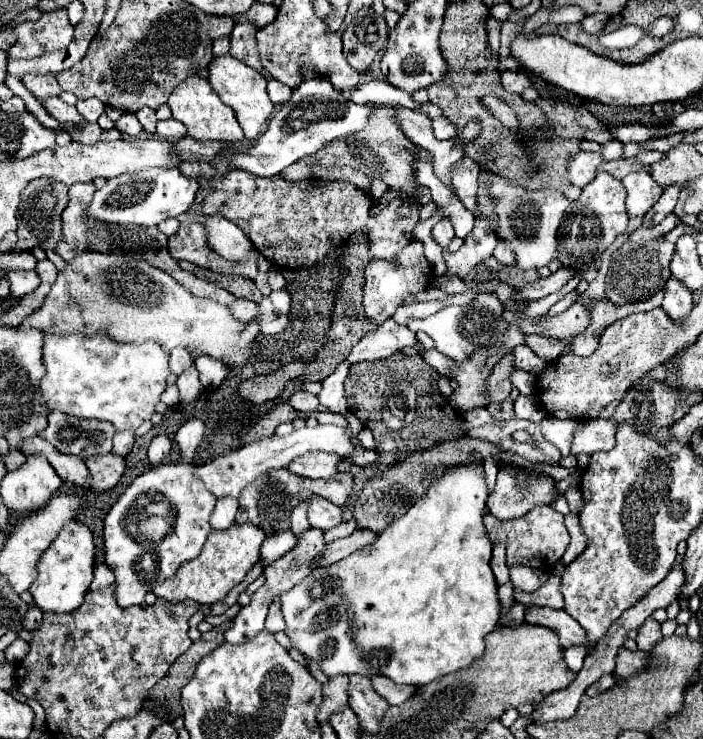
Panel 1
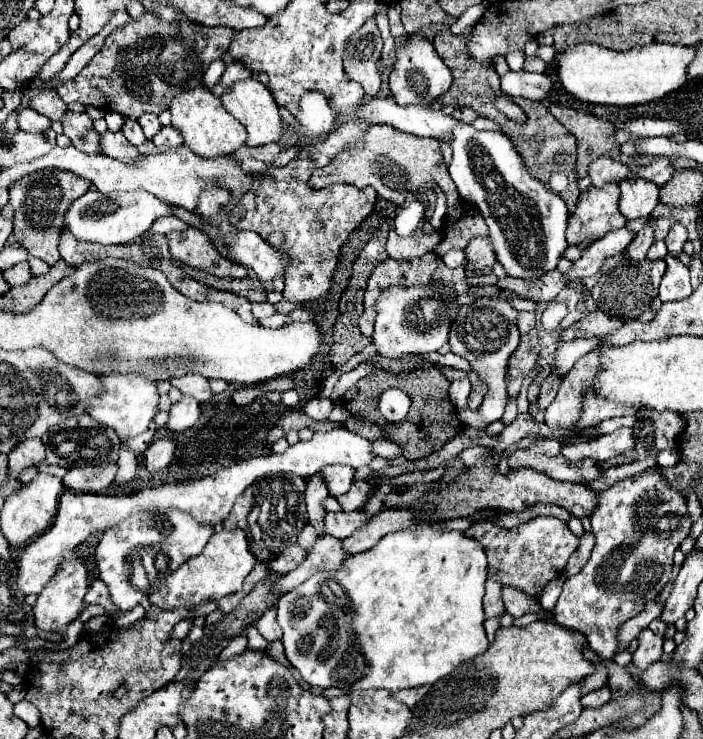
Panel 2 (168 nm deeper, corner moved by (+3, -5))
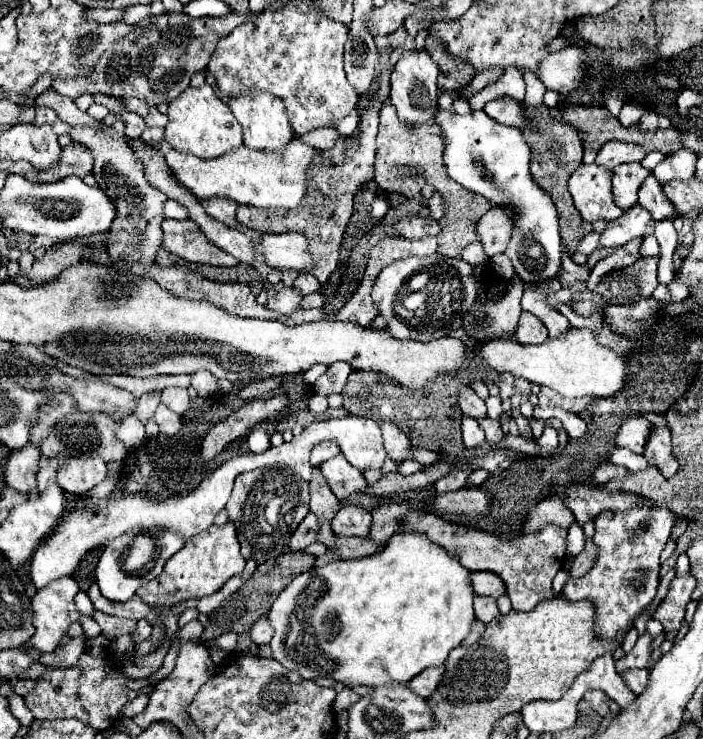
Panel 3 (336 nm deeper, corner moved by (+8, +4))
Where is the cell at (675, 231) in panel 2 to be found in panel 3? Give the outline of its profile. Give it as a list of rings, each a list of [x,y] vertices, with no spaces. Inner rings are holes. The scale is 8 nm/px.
[[[649,175],[639,189],[639,205],[645,207],[655,221],[677,217],[675,207],[663,193],[663,185],[653,175]]]

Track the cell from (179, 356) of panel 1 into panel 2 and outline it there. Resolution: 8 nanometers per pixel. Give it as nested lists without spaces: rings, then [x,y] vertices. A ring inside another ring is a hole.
[[[186,374],[186,376],[180,376],[180,378],[172,378],[170,382],[182,394],[188,394],[188,396],[196,398],[198,402],[206,402],[212,396],[210,386],[208,386],[208,380],[202,378],[202,374]]]

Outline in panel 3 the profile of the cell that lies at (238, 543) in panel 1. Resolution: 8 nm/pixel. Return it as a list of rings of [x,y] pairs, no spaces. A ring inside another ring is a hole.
[[[227,521],[225,525],[211,525],[205,533],[193,537],[181,551],[177,551],[167,563],[161,575],[141,589],[137,589],[137,595],[151,607],[171,607],[187,599],[201,599],[205,595],[211,595],[219,591],[225,581],[237,573],[241,573],[245,567],[245,559],[239,553],[239,539],[235,525]]]

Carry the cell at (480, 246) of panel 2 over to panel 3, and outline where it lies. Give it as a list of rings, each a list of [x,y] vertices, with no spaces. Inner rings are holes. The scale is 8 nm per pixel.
[[[499,205],[497,207],[491,207],[477,223],[477,233],[481,237],[481,243],[485,247],[485,253],[489,257],[497,255],[497,253],[503,253],[509,245],[509,237],[513,233],[513,221],[517,219],[517,213],[515,209],[511,207],[505,207],[501,209]]]

